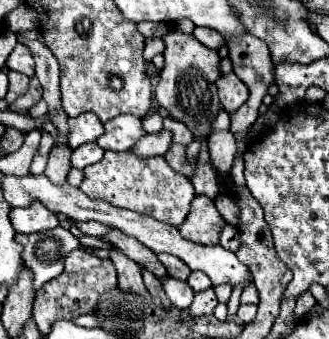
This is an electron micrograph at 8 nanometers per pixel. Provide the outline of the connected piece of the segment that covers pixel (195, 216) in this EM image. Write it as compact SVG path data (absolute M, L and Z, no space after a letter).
M203 195L195 197L187 219L179 225L179 231L185 239L201 245L217 245L219 233L225 225L225 219L215 209L215 203Z

